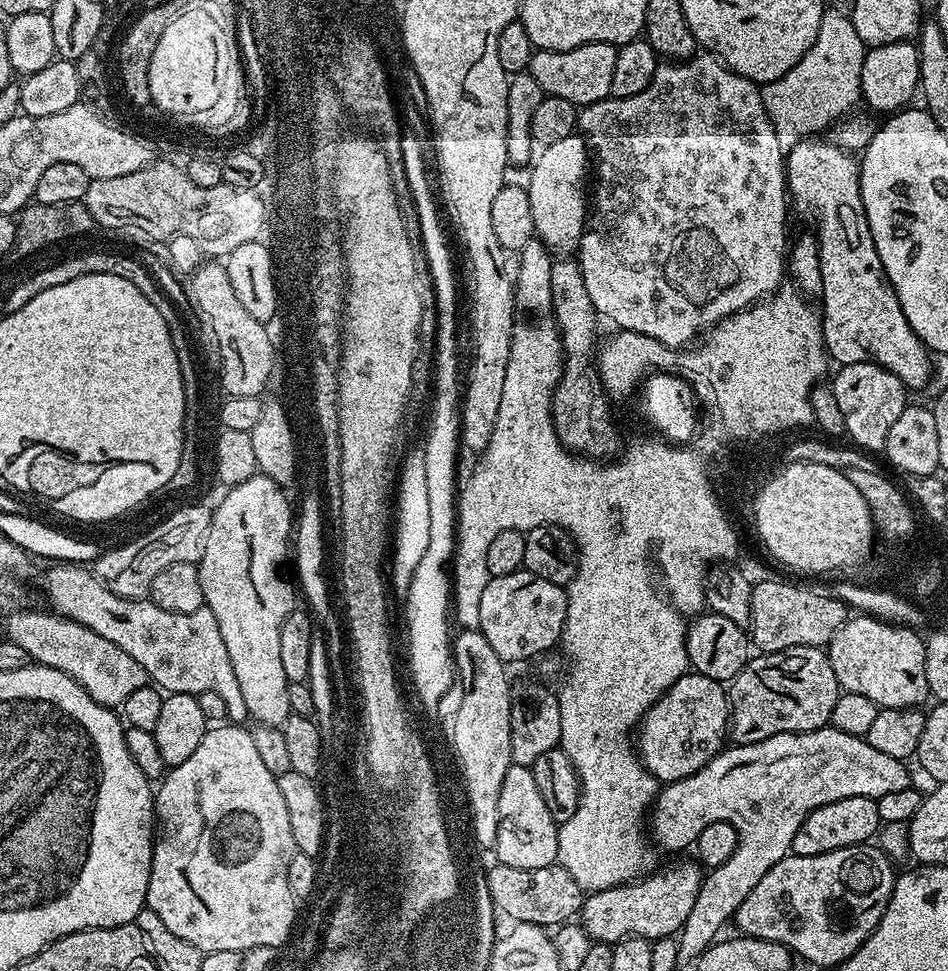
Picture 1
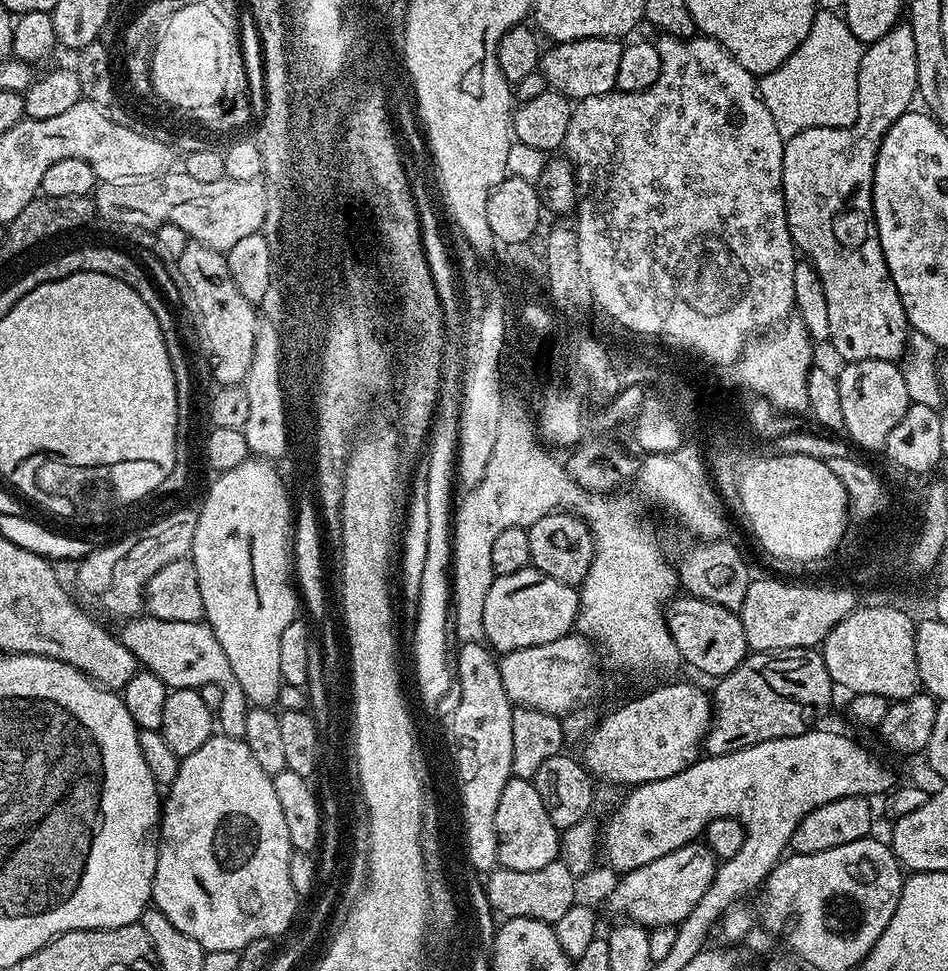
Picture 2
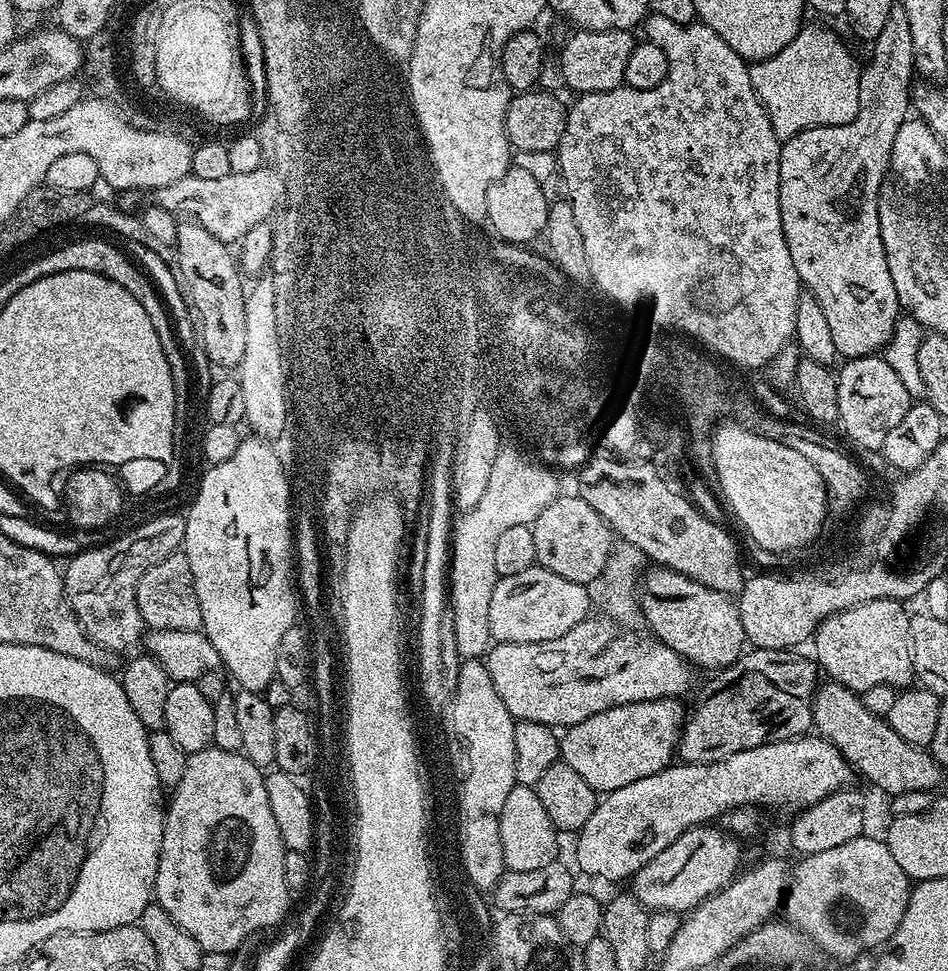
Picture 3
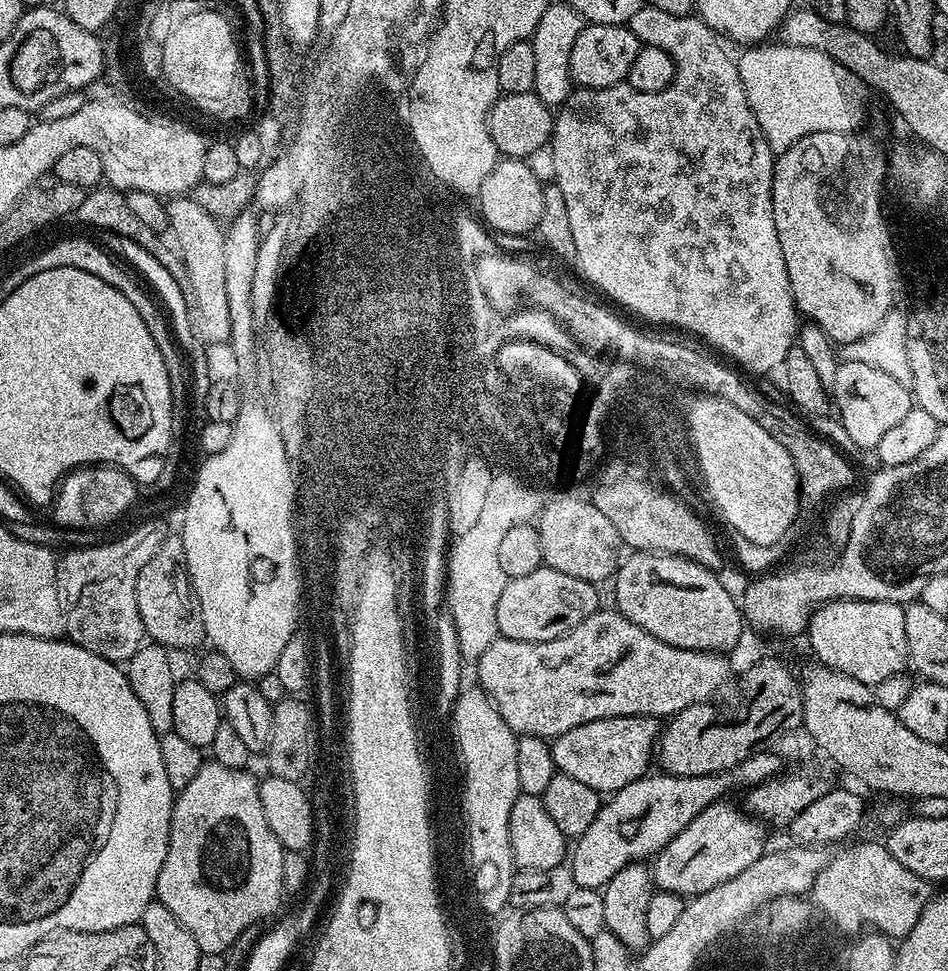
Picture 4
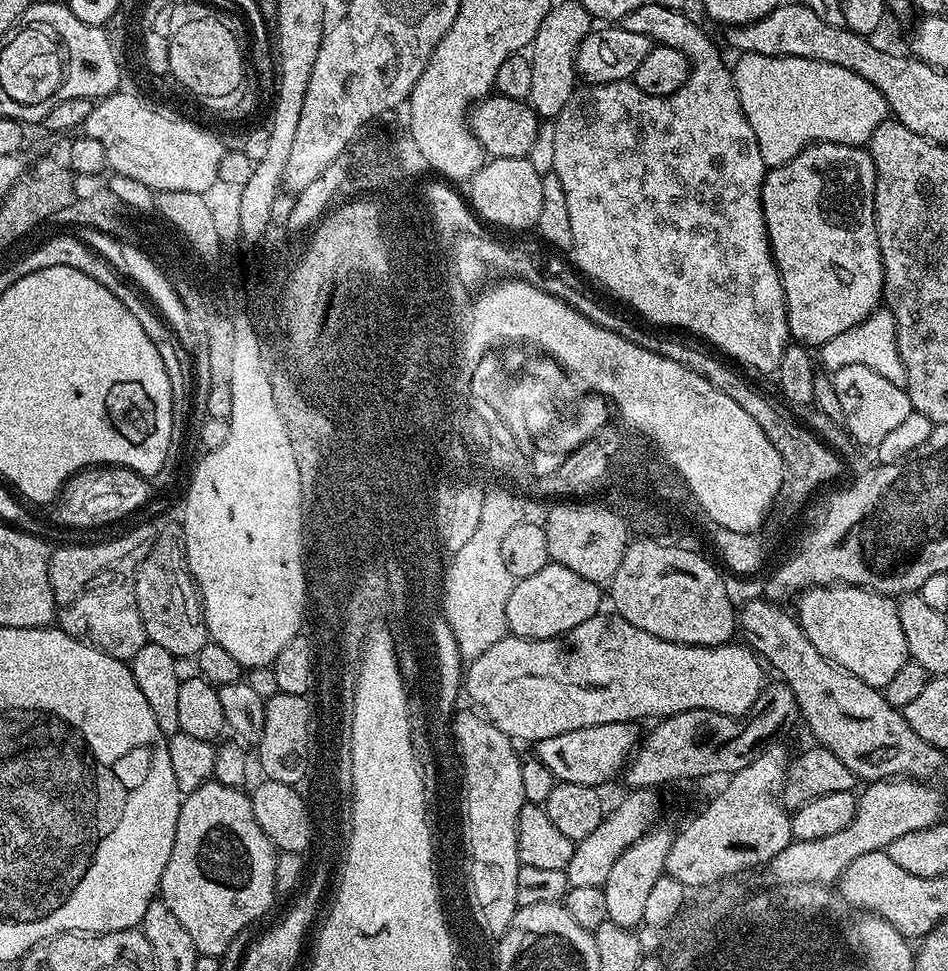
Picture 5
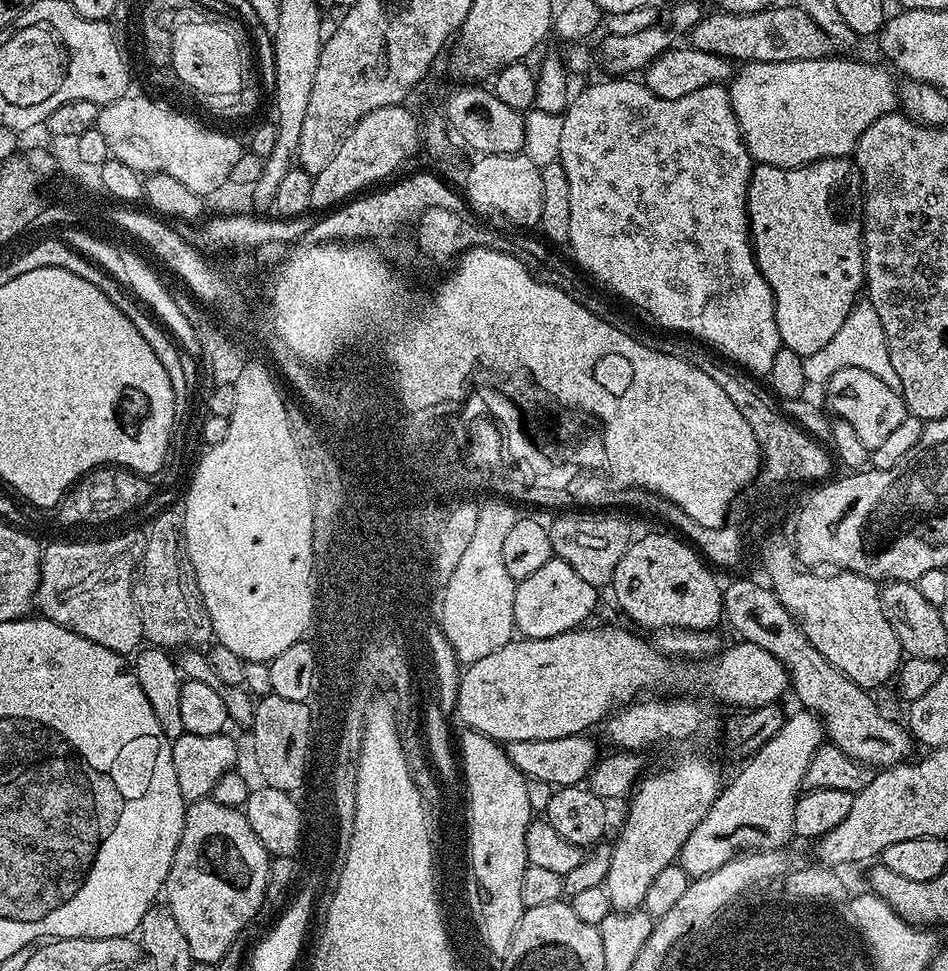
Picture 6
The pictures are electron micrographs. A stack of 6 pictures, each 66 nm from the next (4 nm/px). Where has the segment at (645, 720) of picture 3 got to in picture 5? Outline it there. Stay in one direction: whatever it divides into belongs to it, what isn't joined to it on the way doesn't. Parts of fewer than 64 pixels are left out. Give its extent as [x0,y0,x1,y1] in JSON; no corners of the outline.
[534,722,638,789]

